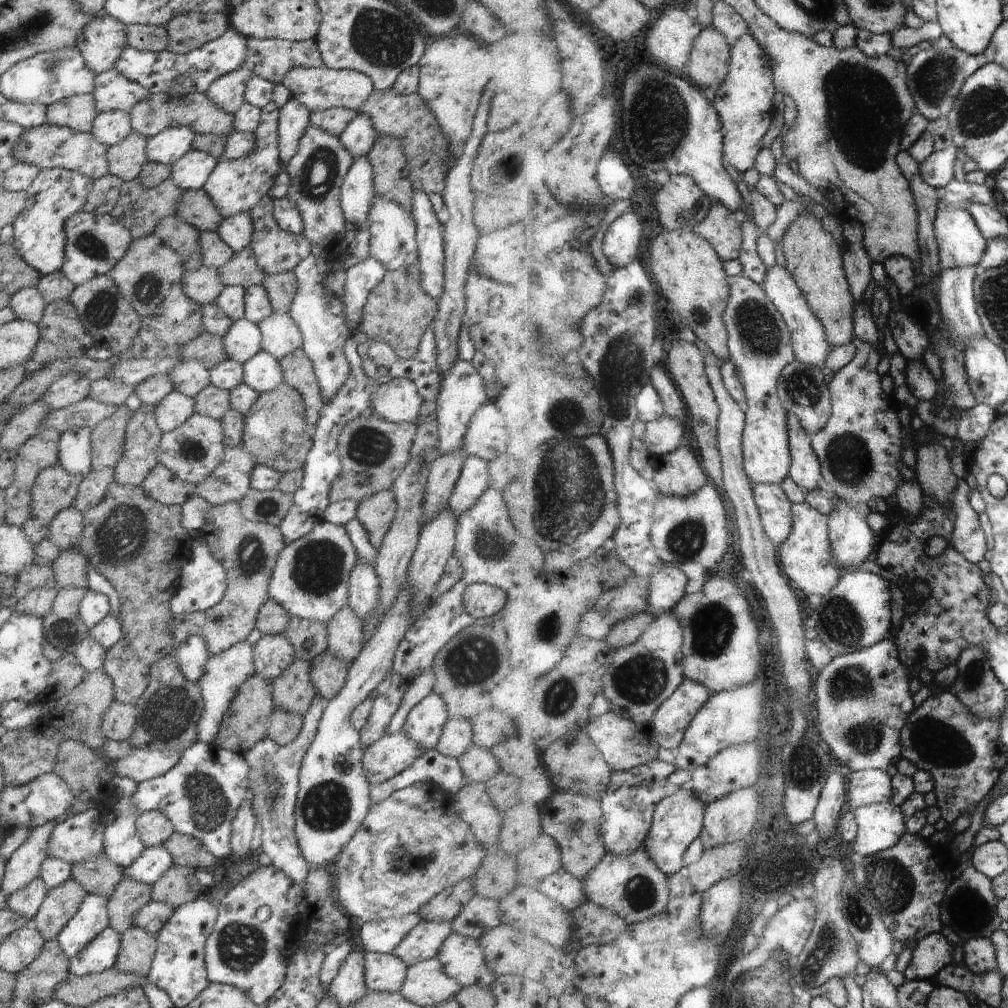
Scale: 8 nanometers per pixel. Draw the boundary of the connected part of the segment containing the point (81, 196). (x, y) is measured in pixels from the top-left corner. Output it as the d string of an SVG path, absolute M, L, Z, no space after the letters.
M42 169L34 182L25 190L24 210L14 221L13 245L20 256L42 275L60 271L63 267L66 233L65 222L72 214L82 211L92 190L93 180L68 169Z

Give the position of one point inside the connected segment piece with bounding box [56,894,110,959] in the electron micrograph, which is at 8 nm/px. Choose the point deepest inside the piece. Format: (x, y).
(91, 918)

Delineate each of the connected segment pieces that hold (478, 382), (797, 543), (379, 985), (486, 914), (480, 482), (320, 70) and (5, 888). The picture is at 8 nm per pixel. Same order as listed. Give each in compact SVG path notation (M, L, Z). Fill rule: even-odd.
M458 359L454 366L441 377L439 393L434 403L436 420L438 421L438 450L440 457L452 454L463 447L464 436L468 430L471 418L482 406L492 398L490 387L487 386L478 370L472 366L471 362Z
M808 501L795 503L795 532L780 547L780 559L783 570L794 588L806 595L821 594L826 596L842 582L844 570L840 570L831 542L831 517L812 506Z
M364 952L364 982L370 991L400 993L407 970L392 953Z
M474 895L472 900L452 920L452 932L479 940L488 930L500 924L496 899Z
M465 458L447 506L456 518L470 510L478 502L478 498L490 488L489 465L490 463L481 458Z
M330 67L291 68L281 83L290 90L290 97L296 98L302 106L313 112L322 112L329 108L342 107L360 111L360 108L375 89L372 81L357 70L331 69Z
M54 819L30 829L26 842L21 844L18 850L12 853L10 860L5 863L1 890L4 894L8 894L8 897L40 876L41 864L48 857L48 840L56 825L56 819Z

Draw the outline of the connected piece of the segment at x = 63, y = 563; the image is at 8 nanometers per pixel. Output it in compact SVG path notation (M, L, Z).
M63 550L51 564L54 580L64 588L88 589L86 557L77 550Z

